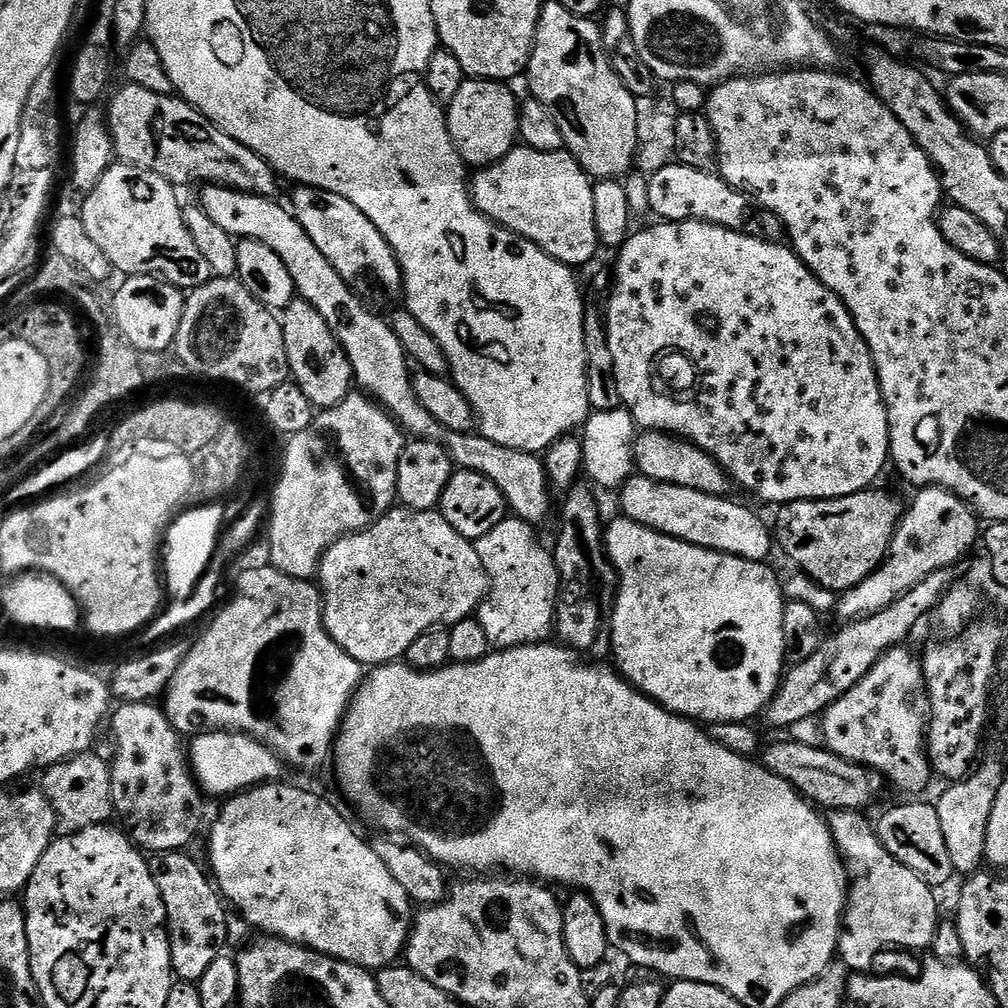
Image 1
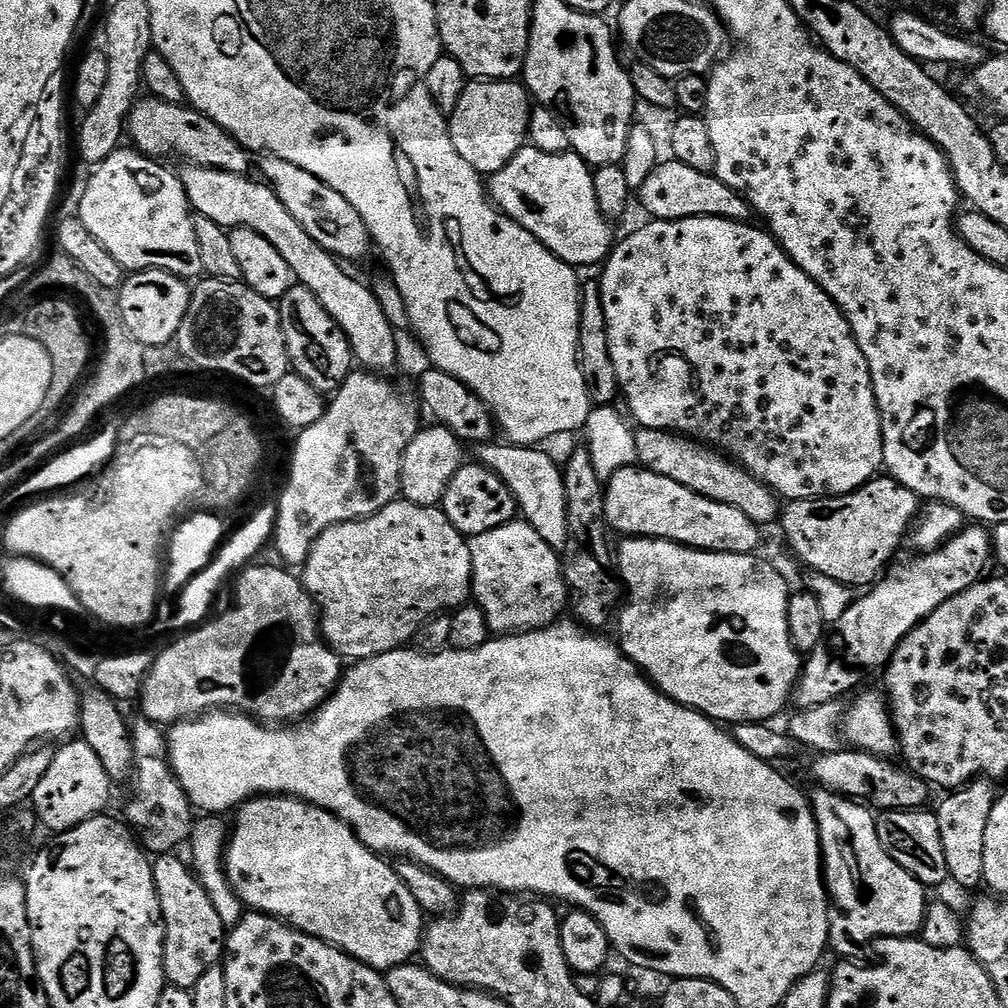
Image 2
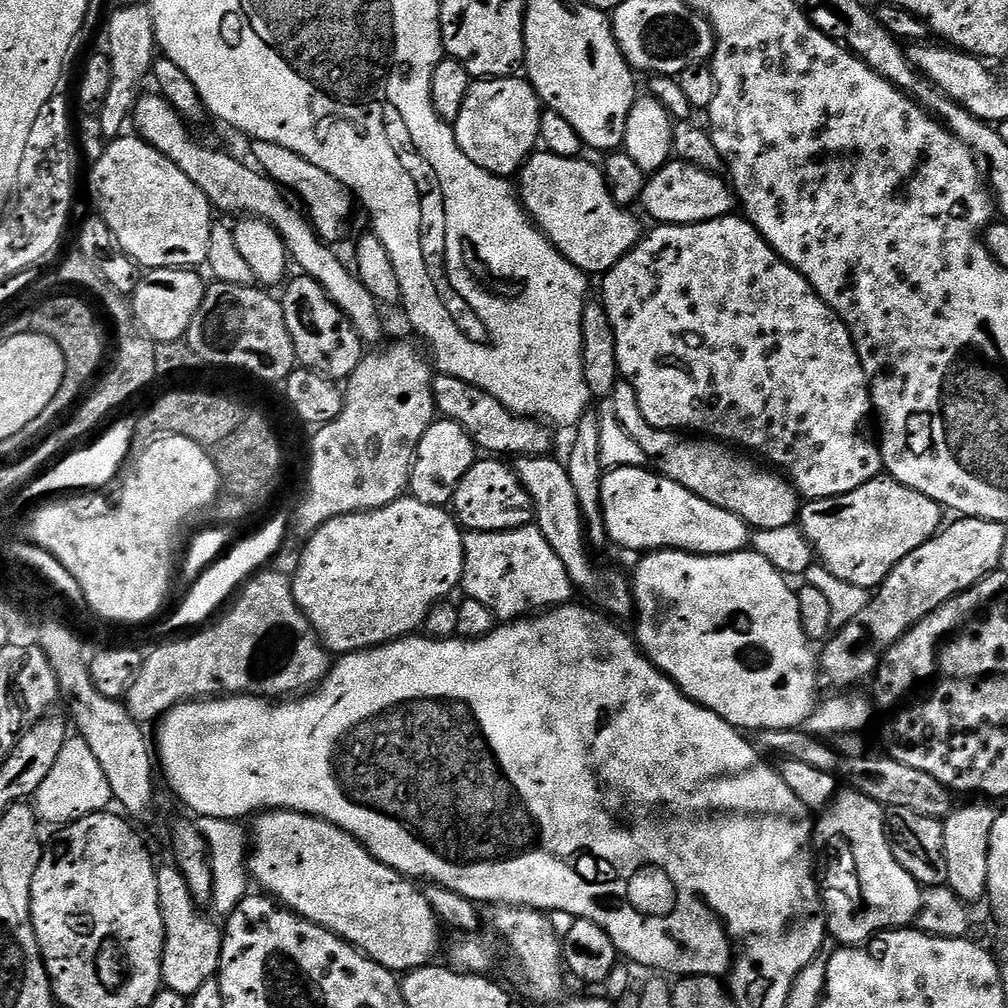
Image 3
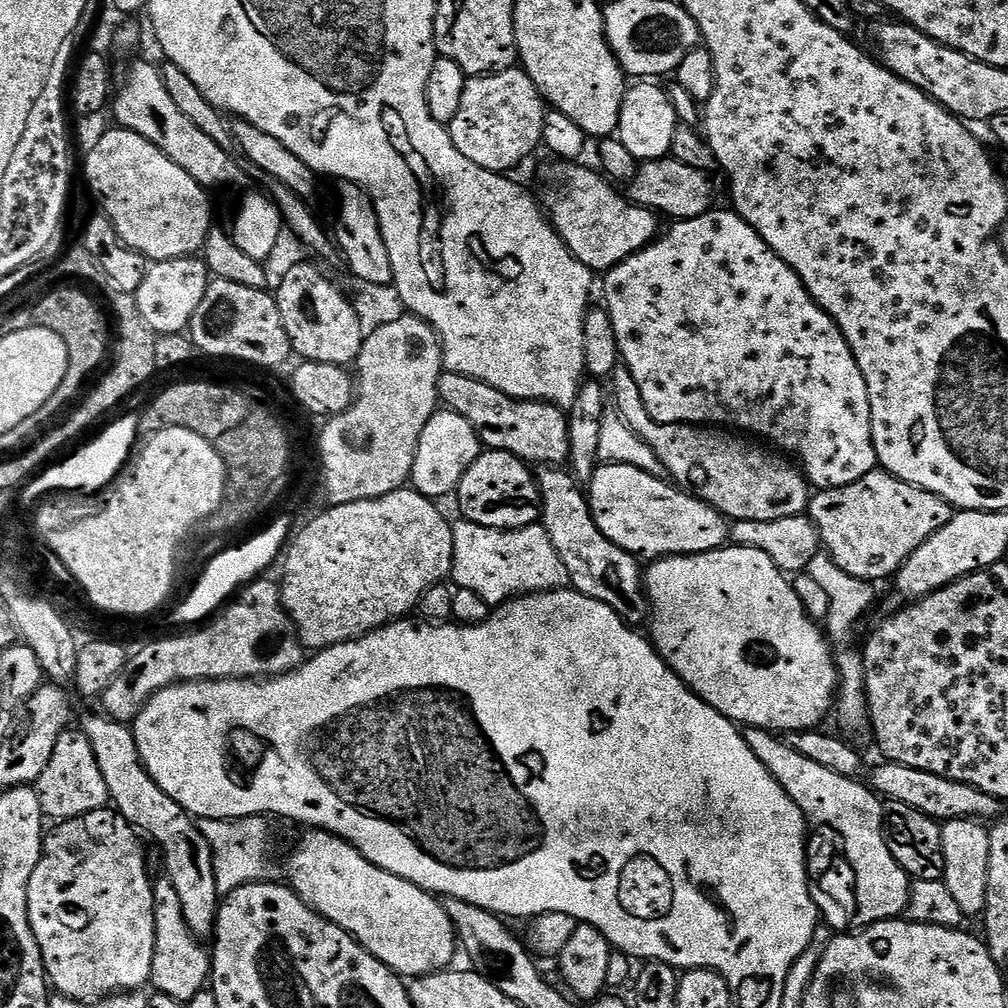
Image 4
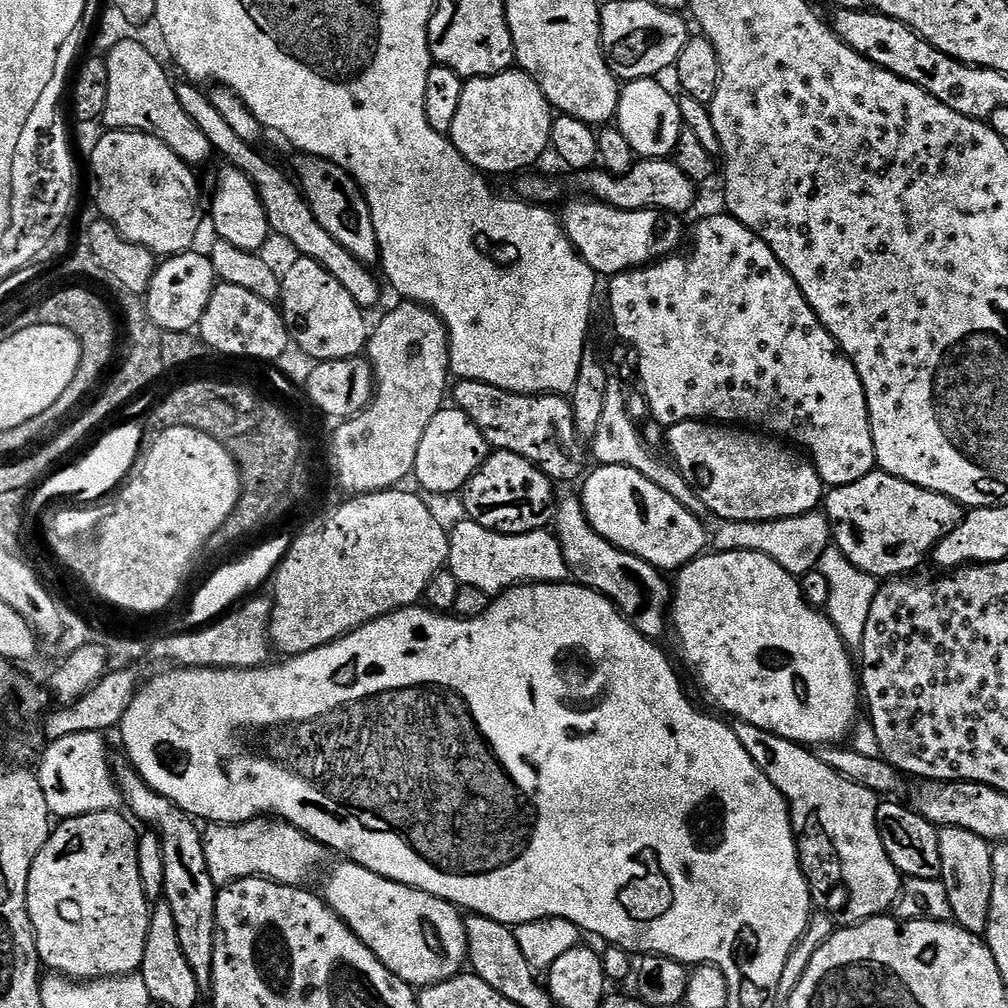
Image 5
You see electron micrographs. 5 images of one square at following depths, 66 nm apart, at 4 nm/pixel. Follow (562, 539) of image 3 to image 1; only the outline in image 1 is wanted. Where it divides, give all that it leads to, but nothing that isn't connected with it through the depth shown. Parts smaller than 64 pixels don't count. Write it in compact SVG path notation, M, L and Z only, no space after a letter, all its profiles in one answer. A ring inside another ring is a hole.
M448 432L446 438L446 447L452 455L453 465L465 472L478 472L490 478L498 490L502 490L509 509L517 517L533 526L540 526L547 518L552 508L553 493L550 491L548 471L537 453L510 450L506 446L498 446L498 442L488 440L483 434L472 432Z

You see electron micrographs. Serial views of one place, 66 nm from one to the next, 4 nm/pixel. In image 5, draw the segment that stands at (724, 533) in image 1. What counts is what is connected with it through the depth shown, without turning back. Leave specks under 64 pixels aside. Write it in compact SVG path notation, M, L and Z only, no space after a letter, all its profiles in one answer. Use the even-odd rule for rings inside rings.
M601 464L593 469L582 480L584 513L593 530L606 538L606 542L650 562L668 574L683 568L709 547L710 537L704 523L694 518L694 514L690 514L682 502L670 498L666 490L654 486L650 478L626 466Z

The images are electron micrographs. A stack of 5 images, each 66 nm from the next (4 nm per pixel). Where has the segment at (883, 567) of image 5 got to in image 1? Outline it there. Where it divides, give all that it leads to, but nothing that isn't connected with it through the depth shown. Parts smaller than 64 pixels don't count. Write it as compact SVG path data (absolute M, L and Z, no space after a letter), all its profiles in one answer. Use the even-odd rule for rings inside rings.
M880 486L864 489L858 494L850 494L846 498L833 500L799 500L783 505L776 516L774 524L774 540L780 548L804 571L807 579L831 588L833 593L839 594L858 586L871 572L880 567L888 547L894 538L896 528L900 525L900 518L904 514L905 505L900 504L896 496L883 492Z

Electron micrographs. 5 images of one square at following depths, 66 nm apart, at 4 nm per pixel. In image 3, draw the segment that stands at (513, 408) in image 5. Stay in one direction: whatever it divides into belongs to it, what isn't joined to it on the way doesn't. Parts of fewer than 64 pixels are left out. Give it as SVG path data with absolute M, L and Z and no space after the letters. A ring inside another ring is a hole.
M441 372L433 375L432 393L436 403L436 411L443 419L458 422L466 434L476 443L477 449L488 454L504 454L500 452L517 452L517 457L547 456L553 450L553 429L547 423L531 416L516 416L498 398L486 394L486 390L478 390L478 386L470 386L470 382L462 382L462 378L454 378Z

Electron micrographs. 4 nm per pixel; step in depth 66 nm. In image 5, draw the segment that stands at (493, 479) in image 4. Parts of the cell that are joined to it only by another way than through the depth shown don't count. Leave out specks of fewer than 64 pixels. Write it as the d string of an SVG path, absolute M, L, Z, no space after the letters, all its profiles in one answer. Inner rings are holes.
M493 451L462 489L463 515L504 535L547 529L556 515L557 485L537 464L513 452Z

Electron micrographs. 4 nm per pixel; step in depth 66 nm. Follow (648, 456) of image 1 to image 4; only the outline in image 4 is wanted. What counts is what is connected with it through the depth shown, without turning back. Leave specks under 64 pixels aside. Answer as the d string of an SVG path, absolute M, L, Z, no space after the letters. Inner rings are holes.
M616 367L610 383L610 400L616 403L613 404L614 411L624 419L626 426L630 426L630 430L634 430L634 434L648 443L658 462L662 462L665 473L683 491L706 502L715 512L732 522L770 522L807 513L810 485L803 471L791 459L775 451L767 452L751 444L756 443L751 439L728 430L694 424L659 424L650 418L638 394L638 382L634 382L628 368Z

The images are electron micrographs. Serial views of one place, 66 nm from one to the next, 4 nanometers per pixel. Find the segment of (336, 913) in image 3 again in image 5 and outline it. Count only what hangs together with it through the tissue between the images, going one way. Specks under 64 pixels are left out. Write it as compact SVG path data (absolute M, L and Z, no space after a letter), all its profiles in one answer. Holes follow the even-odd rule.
M340 862L336 869L328 876L328 885L322 889L322 895L328 901L328 905L333 908L337 914L346 922L348 929L354 933L371 952L373 952L379 960L387 966L396 976L400 976L407 984L415 986L417 989L423 990L430 984L437 984L438 982L446 982L452 976L461 975L462 969L465 967L468 959L468 939L466 938L466 930L464 929L464 916L461 909L457 908L455 904L450 904L448 901L426 894L420 888L411 888L405 884L399 884L393 880L388 880L384 876L374 874L370 870L366 870L361 864L354 864L351 862Z

